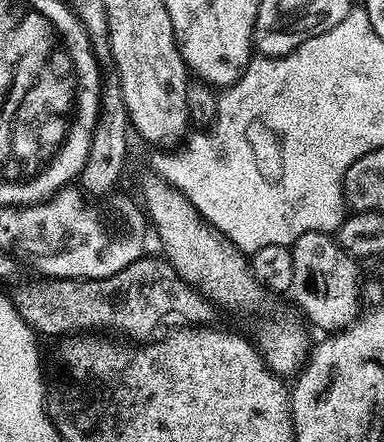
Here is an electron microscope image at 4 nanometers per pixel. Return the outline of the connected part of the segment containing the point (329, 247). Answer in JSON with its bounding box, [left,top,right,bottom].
[289,231,360,331]

